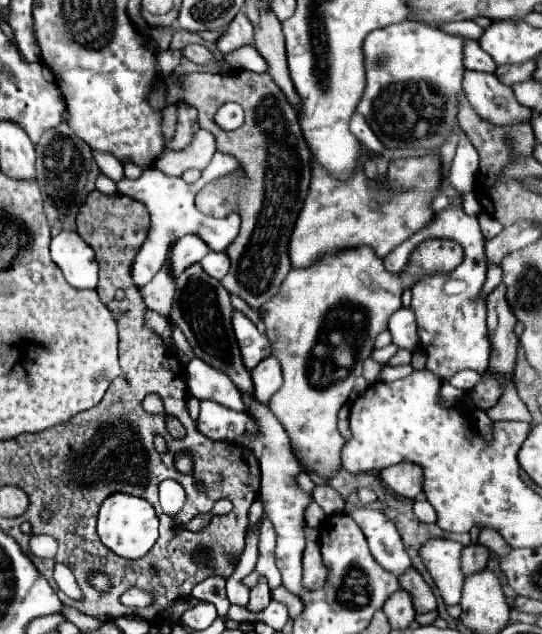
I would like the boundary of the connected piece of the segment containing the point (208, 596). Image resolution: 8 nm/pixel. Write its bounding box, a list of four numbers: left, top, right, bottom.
[192,576,230,616]

